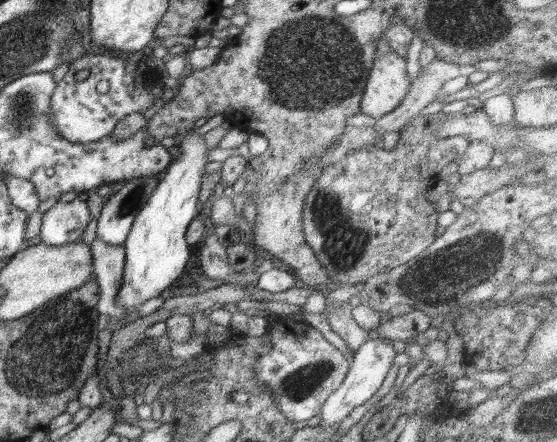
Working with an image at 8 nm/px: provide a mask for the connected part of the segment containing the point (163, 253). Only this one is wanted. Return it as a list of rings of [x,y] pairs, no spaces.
[[[192,129],[178,142],[179,156],[172,157],[147,204],[134,217],[124,240],[124,275],[117,302],[129,312],[136,311],[148,299],[165,296],[170,285],[182,276],[184,267],[192,260],[185,236],[188,225],[204,214],[199,202],[200,179],[204,177],[204,170],[210,162],[209,149],[202,136],[200,131]]]

